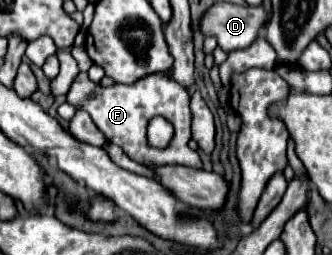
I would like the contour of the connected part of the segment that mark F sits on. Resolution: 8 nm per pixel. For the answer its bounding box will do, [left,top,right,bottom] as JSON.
[68,69,202,168]

